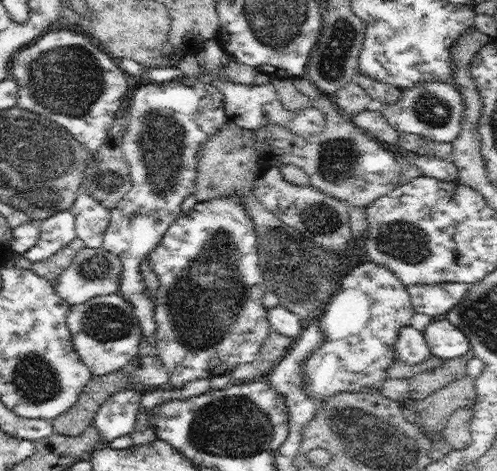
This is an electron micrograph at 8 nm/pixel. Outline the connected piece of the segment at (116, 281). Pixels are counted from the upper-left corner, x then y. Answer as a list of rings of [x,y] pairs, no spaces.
[[[85,247],[76,253],[72,265],[67,266],[66,271],[60,273],[57,284],[52,284],[52,286],[62,300],[66,300],[72,306],[83,304],[94,299],[94,296],[117,293],[120,289],[120,275],[122,275],[122,262],[118,256],[104,251],[102,247],[98,249]]]

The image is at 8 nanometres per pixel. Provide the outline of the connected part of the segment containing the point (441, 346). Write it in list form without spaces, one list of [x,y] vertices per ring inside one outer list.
[[[444,317],[432,321],[423,333],[434,356],[447,359],[470,354],[471,344],[467,336]]]

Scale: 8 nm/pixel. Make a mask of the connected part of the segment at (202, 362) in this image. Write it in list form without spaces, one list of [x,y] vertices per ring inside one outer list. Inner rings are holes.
[[[228,195],[227,197],[213,198],[204,202],[197,202],[190,212],[181,213],[164,233],[163,241],[150,252],[149,262],[154,268],[154,273],[159,280],[159,288],[154,296],[154,320],[156,321],[157,331],[155,332],[155,355],[162,361],[168,375],[168,384],[172,388],[182,388],[187,382],[200,378],[212,378],[219,375],[231,375],[234,368],[239,365],[246,365],[253,362],[258,356],[258,351],[263,345],[264,340],[270,332],[271,326],[267,319],[267,310],[264,309],[264,294],[268,291],[264,284],[265,280],[259,268],[259,254],[257,251],[258,235],[254,228],[253,220],[247,215],[245,206],[241,203],[238,195]]]

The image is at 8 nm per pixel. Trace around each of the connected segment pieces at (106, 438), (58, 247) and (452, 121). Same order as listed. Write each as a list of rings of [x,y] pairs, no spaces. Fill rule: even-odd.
[[[136,387],[115,392],[97,410],[93,424],[101,432],[101,447],[131,434],[139,414],[141,395],[141,389]]]
[[[64,209],[43,220],[38,241],[23,257],[38,264],[50,256],[56,256],[56,252],[62,251],[75,238],[77,234],[74,213]]]
[[[419,82],[418,86],[400,90],[401,97],[396,102],[382,102],[380,108],[383,117],[397,131],[409,132],[441,143],[453,143],[458,138],[466,103],[452,82]]]

